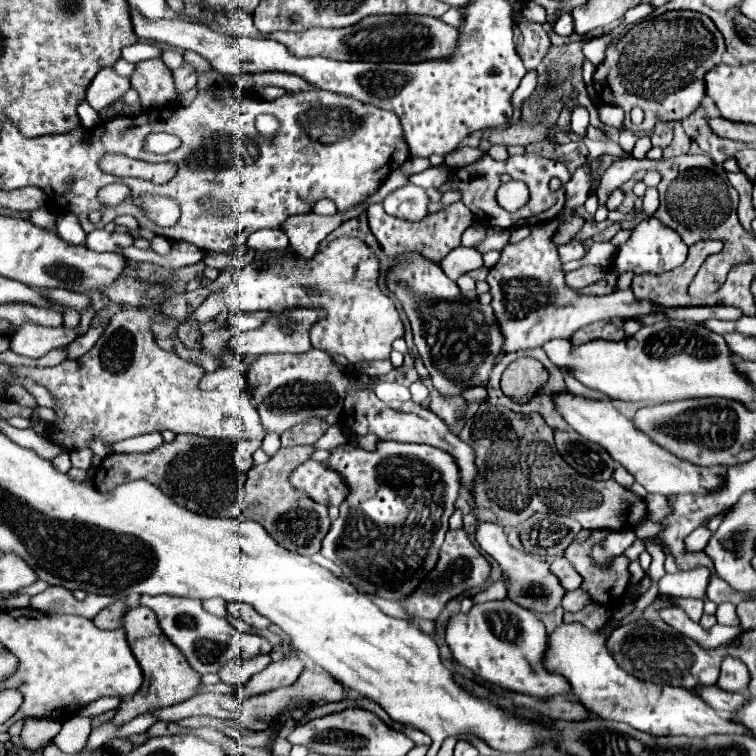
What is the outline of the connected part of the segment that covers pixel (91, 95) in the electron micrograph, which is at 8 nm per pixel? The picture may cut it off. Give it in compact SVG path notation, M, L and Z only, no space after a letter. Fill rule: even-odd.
M103 68L89 84L85 100L95 110L101 110L119 100L125 94L125 90L129 90L129 78L119 76L113 68Z

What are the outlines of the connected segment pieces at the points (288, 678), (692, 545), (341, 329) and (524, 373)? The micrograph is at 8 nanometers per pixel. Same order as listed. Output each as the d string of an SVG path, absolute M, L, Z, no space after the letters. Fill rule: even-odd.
M291 652L285 658L271 662L265 670L257 672L257 676L253 676L253 680L249 680L241 688L237 688L237 696L249 698L255 694L263 694L267 690L291 686L297 682L297 676L301 676L303 668L305 668L305 662L301 660L301 656L297 652Z
M701 526L701 528L693 530L693 532L685 538L685 552L699 552L699 550L703 550L703 548L707 546L709 538L711 538L711 532L709 532L707 528Z
M337 238L311 260L299 260L285 254L281 262L271 264L267 270L245 266L241 270L241 284L225 290L225 314L233 312L277 312L293 304L323 306L327 318L317 322L309 332L313 348L327 354L341 354L351 364L387 360L391 344L403 338L403 324L395 304L377 286L379 262L365 242L357 238Z
M522 357L507 366L501 378L501 388L507 396L527 396L531 394L543 380L547 380L547 370L541 363L531 357ZM525 390L525 392L519 392Z

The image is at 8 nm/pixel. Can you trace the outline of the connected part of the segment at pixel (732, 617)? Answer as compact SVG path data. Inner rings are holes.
M729 602L722 603L718 605L715 617L717 623L726 626L737 626L739 625L739 620L737 619L736 606Z

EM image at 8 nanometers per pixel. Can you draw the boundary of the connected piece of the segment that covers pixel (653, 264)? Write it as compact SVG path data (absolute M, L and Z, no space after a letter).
M645 218L633 228L631 238L619 246L619 254L613 260L613 268L617 268L619 274L627 270L635 274L643 274L643 272L661 274L681 266L685 258L687 258L687 244L681 240L681 236L677 236L677 232L673 232L669 226L661 224L661 220Z

